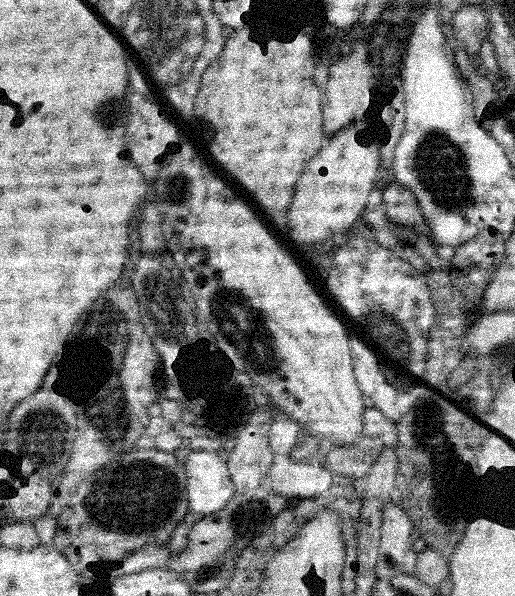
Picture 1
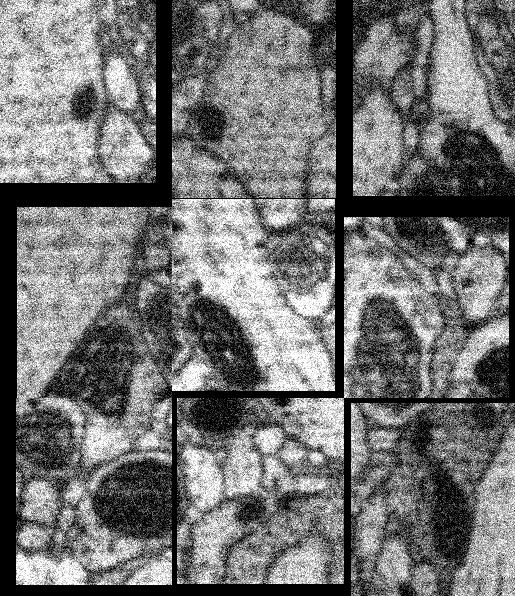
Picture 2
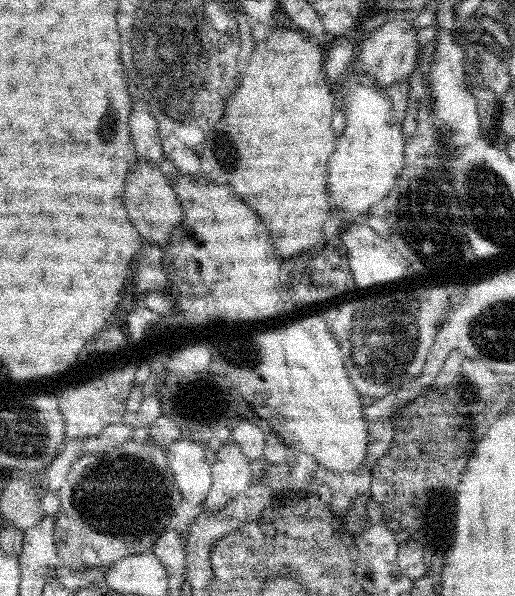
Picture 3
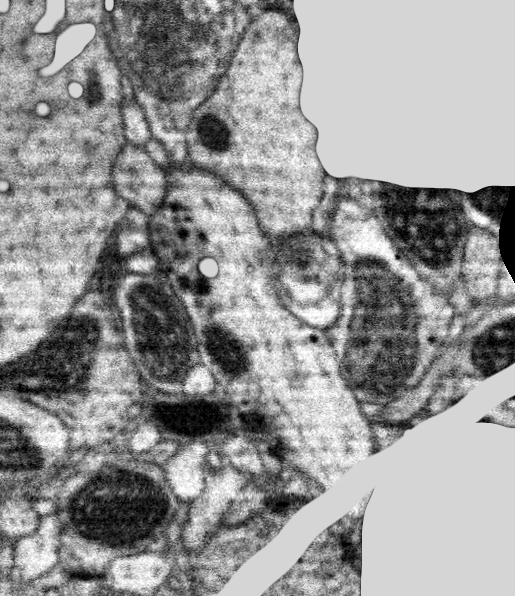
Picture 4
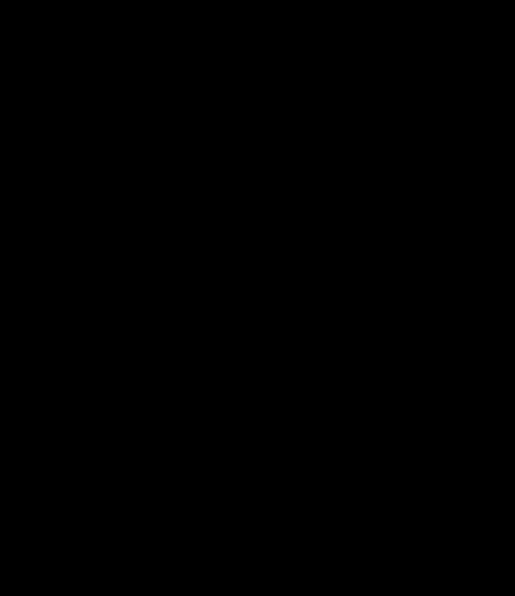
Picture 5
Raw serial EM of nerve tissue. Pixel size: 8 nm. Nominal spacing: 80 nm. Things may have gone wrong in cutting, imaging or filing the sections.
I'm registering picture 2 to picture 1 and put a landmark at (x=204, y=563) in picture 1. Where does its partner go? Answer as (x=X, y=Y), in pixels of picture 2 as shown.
(x=201, y=558)

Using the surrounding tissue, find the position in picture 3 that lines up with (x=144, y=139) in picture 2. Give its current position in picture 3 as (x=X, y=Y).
(x=167, y=177)

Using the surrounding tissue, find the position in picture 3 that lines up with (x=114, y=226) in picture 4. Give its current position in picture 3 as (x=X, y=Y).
(x=132, y=264)

